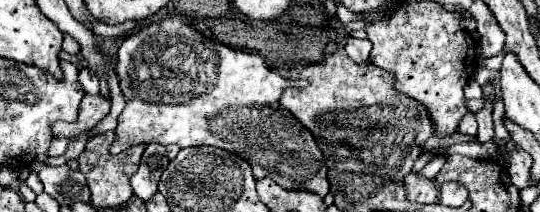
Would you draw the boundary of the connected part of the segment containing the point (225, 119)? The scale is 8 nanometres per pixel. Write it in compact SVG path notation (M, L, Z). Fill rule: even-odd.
M169 16L161 22L143 26L139 32L123 40L117 54L115 72L125 96L125 108L117 118L115 144L109 146L111 154L149 142L159 142L163 146L177 144L179 148L217 146L243 156L251 164L257 180L269 176L287 190L309 190L327 196L327 166L319 146L311 132L307 132L303 124L299 124L299 120L279 104L279 96L287 86L291 86L291 80L269 70L261 56L233 50L217 40L205 38L185 16Z

